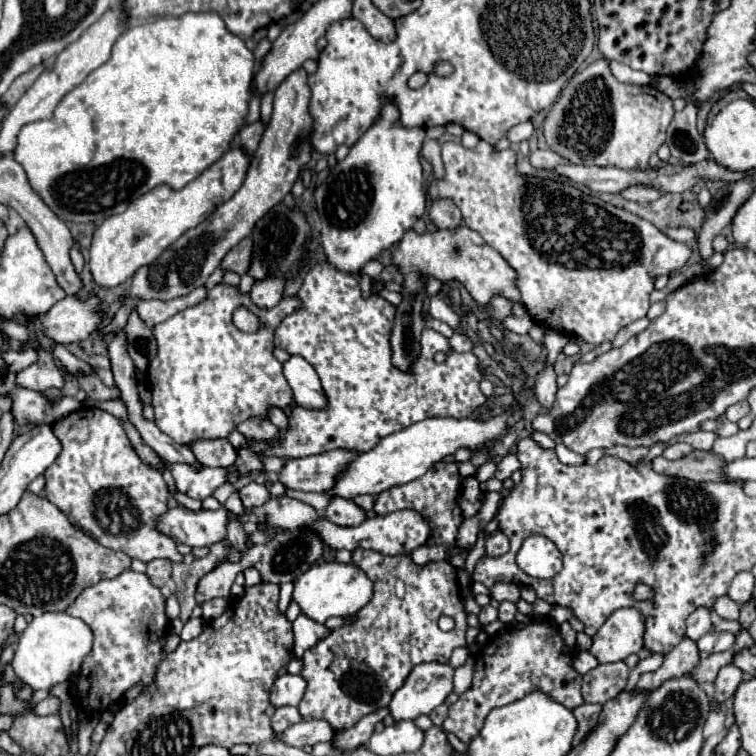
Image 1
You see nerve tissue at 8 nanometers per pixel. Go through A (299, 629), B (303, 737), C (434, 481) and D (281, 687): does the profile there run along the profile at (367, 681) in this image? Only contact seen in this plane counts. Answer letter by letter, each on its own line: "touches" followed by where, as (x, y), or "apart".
A: touches (314, 644)
B: touches (320, 719)
C: touches (452, 564)
D: touches (304, 690)

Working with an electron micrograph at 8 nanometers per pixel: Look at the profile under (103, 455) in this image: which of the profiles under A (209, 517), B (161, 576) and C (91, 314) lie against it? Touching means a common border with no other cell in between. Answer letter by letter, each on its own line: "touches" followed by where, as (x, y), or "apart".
A: touches (162, 531)
B: touches (161, 557)
C: apart

